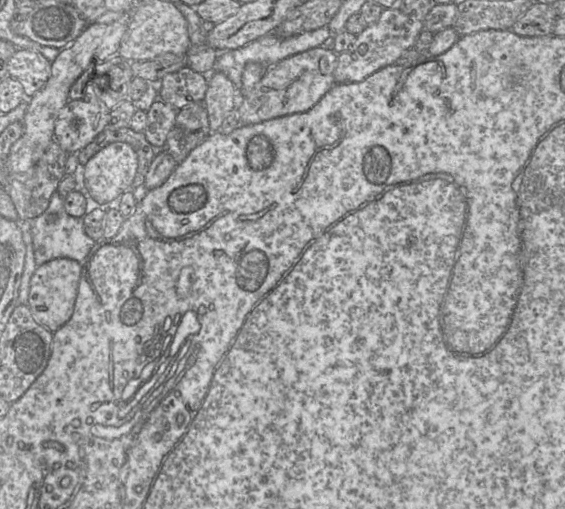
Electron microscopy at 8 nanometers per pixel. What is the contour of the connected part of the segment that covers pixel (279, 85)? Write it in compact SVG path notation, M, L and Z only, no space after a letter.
M319 46L285 58L269 68L254 89L240 98L237 113L241 124L257 124L310 110L335 84L337 57L332 48Z

